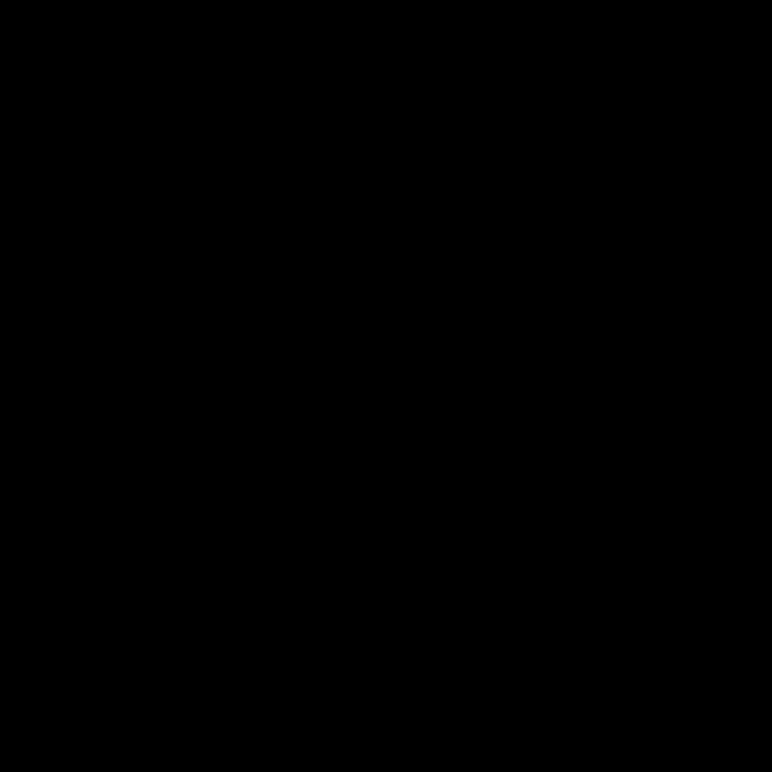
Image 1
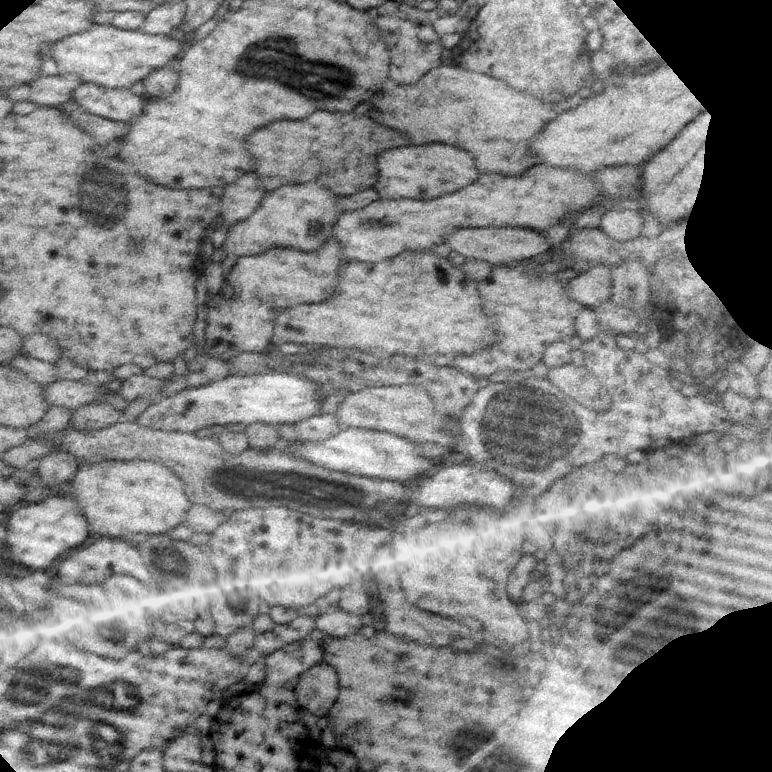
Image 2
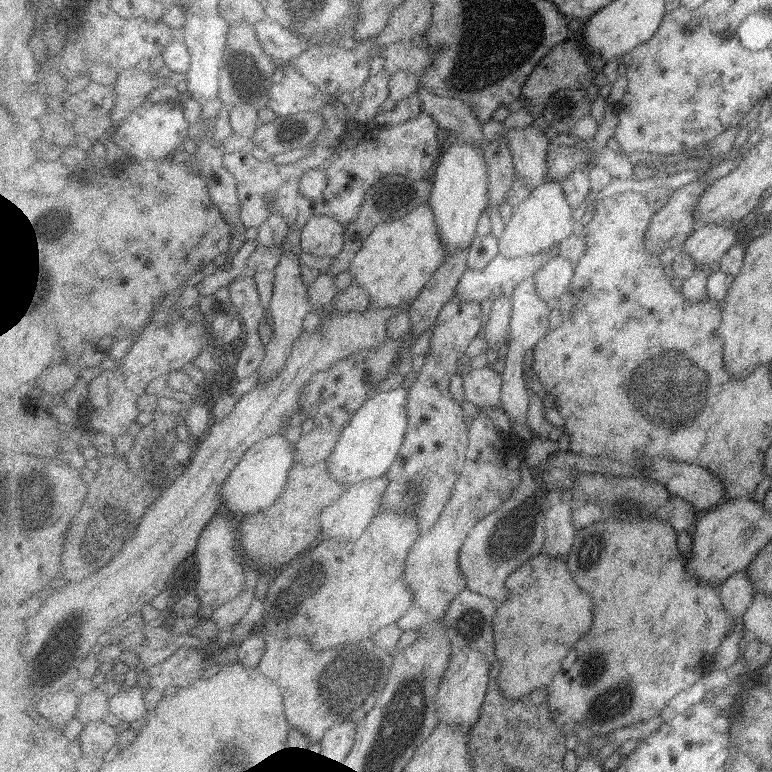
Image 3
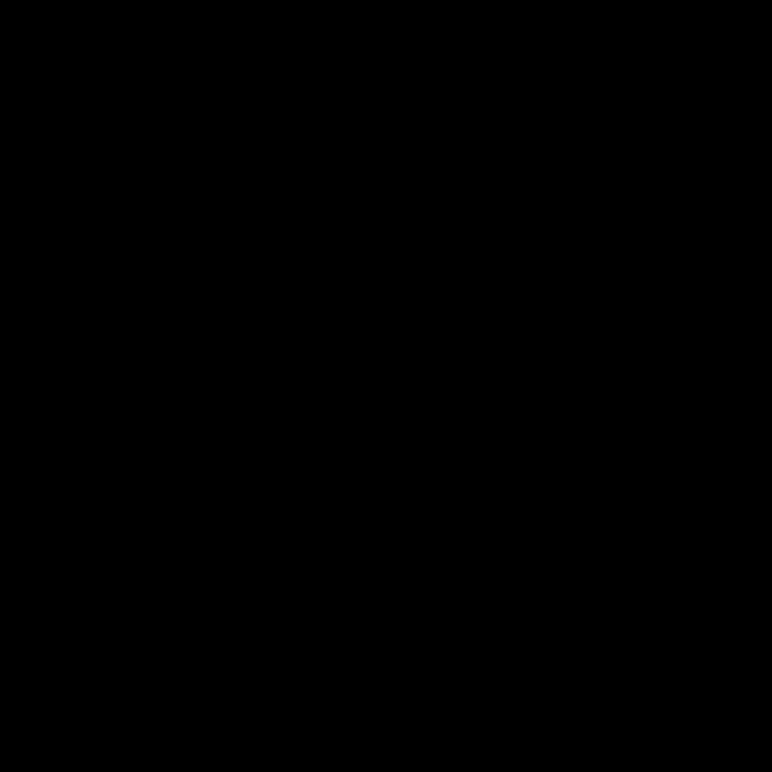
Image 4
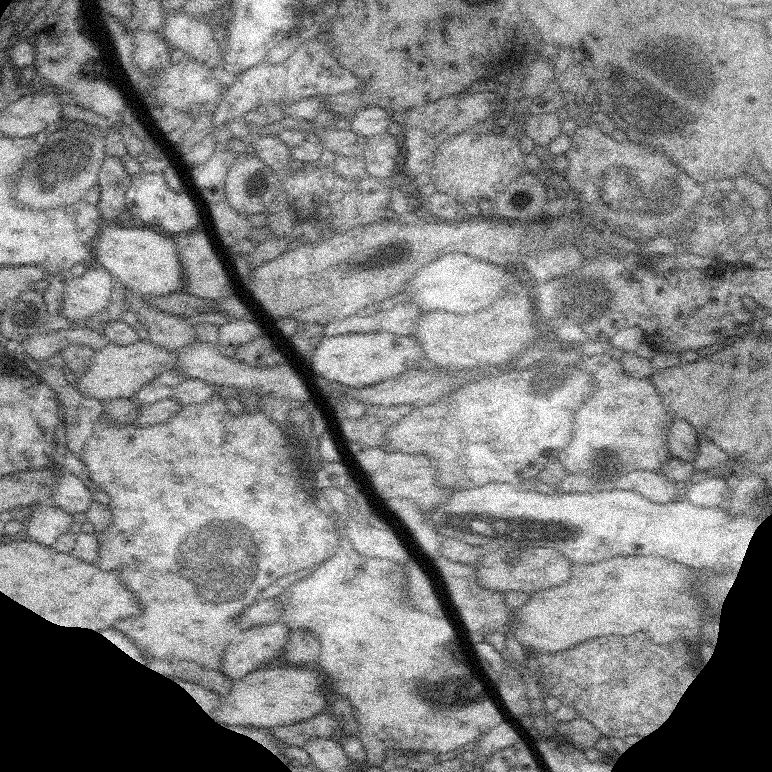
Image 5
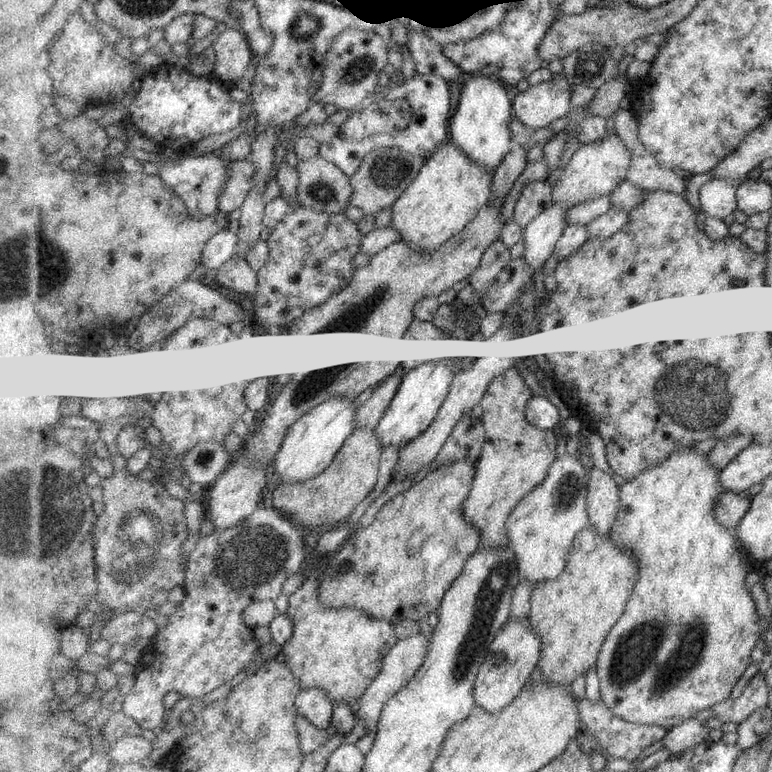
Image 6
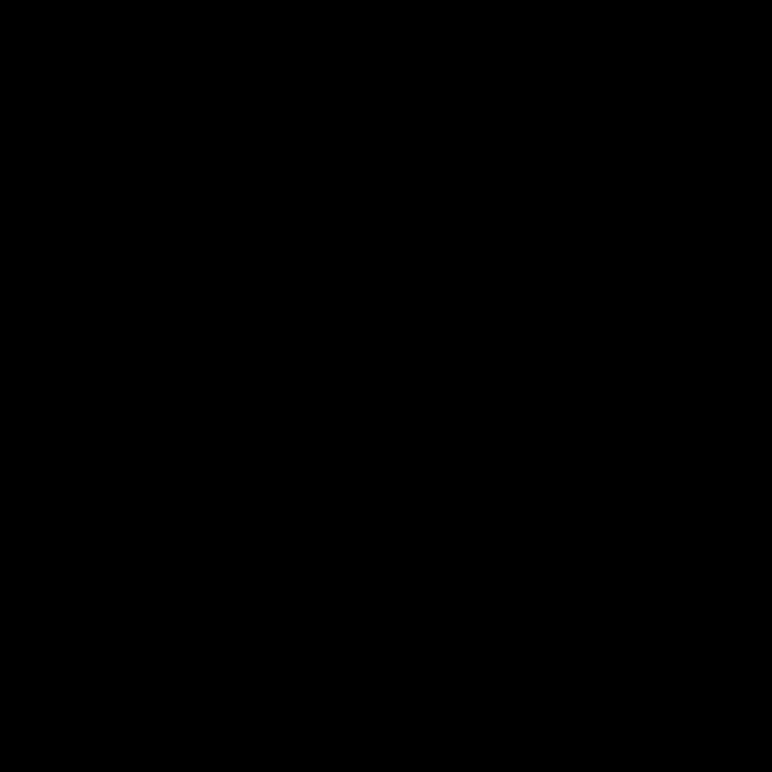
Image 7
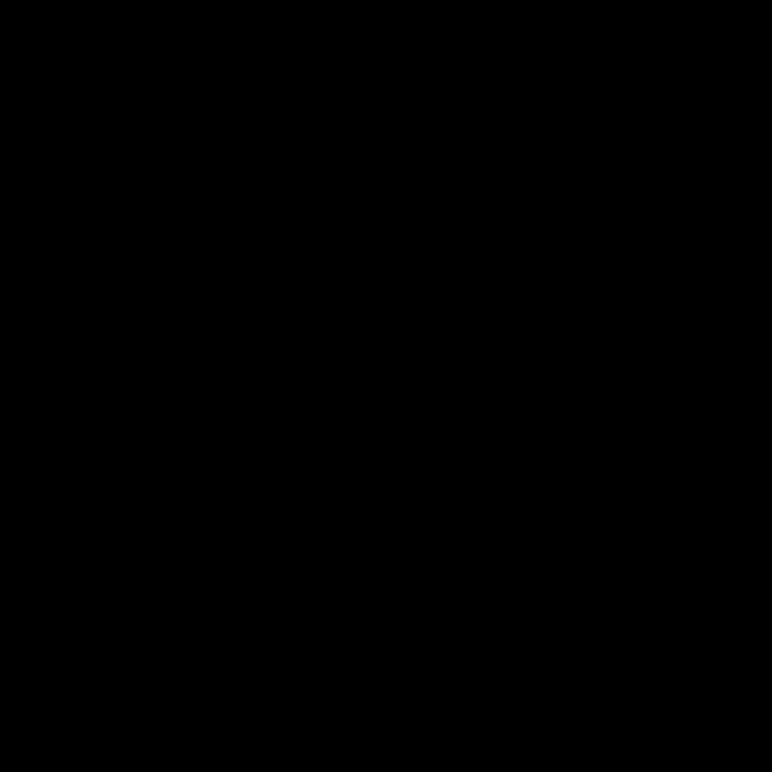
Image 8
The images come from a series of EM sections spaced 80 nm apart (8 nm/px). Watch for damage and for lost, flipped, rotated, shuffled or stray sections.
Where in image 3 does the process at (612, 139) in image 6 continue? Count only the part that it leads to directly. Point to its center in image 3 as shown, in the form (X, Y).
(540, 224)

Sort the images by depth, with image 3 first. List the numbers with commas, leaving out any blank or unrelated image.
3, 5, 6, 2

